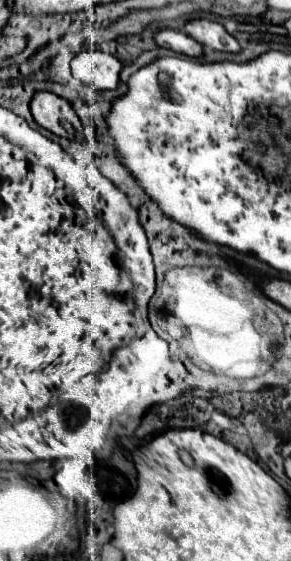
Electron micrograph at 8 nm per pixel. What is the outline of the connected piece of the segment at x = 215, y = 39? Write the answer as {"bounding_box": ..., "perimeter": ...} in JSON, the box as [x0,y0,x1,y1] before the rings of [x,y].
{"bounding_box":[186,20,240,52],"perimeter":[[[192,20],[186,24],[186,34],[192,36],[196,42],[200,42],[202,46],[220,50],[220,52],[238,52],[240,46],[234,40],[234,36],[230,36],[222,24],[212,22],[212,20]]]}

